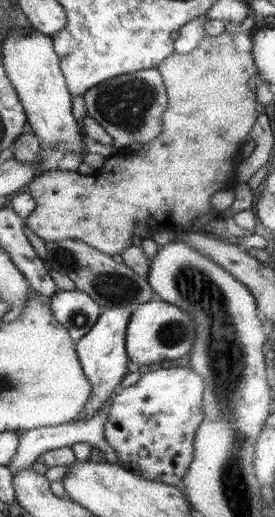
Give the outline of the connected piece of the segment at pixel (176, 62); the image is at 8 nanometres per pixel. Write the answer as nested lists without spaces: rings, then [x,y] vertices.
[[[222,32],[216,37],[206,35],[188,54],[178,54],[174,52],[169,54],[155,69],[160,73],[167,97],[166,109],[164,109],[164,112],[160,115],[160,122],[162,122],[160,126],[162,126],[162,129],[160,129],[158,136],[141,145],[138,151],[124,148],[122,154],[125,160],[122,159],[120,164],[118,164],[118,162],[113,162],[112,158],[108,157],[108,160],[105,160],[103,164],[98,166],[98,169],[94,170],[90,175],[81,175],[77,171],[54,170],[39,173],[34,176],[29,183],[28,192],[33,198],[35,206],[32,212],[26,217],[25,227],[28,227],[33,234],[42,238],[44,242],[66,239],[80,241],[99,250],[102,254],[112,256],[113,254],[120,254],[124,248],[128,248],[132,240],[132,230],[134,226],[138,224],[147,225],[153,230],[159,229],[173,232],[178,230],[198,233],[200,230],[204,231],[207,229],[205,227],[218,216],[218,211],[210,206],[210,196],[218,191],[232,189],[236,183],[236,173],[234,169],[232,169],[232,165],[238,158],[241,146],[247,140],[248,132],[250,132],[259,114],[256,112],[256,97],[254,96],[254,92],[250,90],[250,86],[248,86],[248,79],[255,75],[253,58],[250,54],[246,54],[246,52],[238,52],[236,46],[234,46],[234,42],[232,42],[231,34]]]

